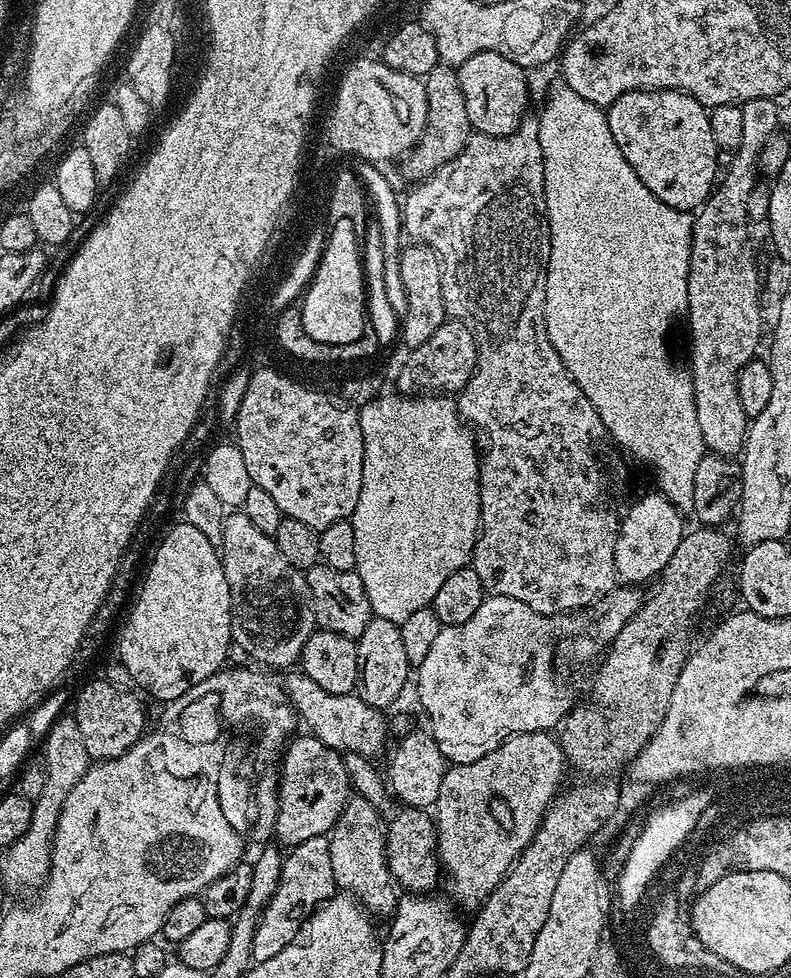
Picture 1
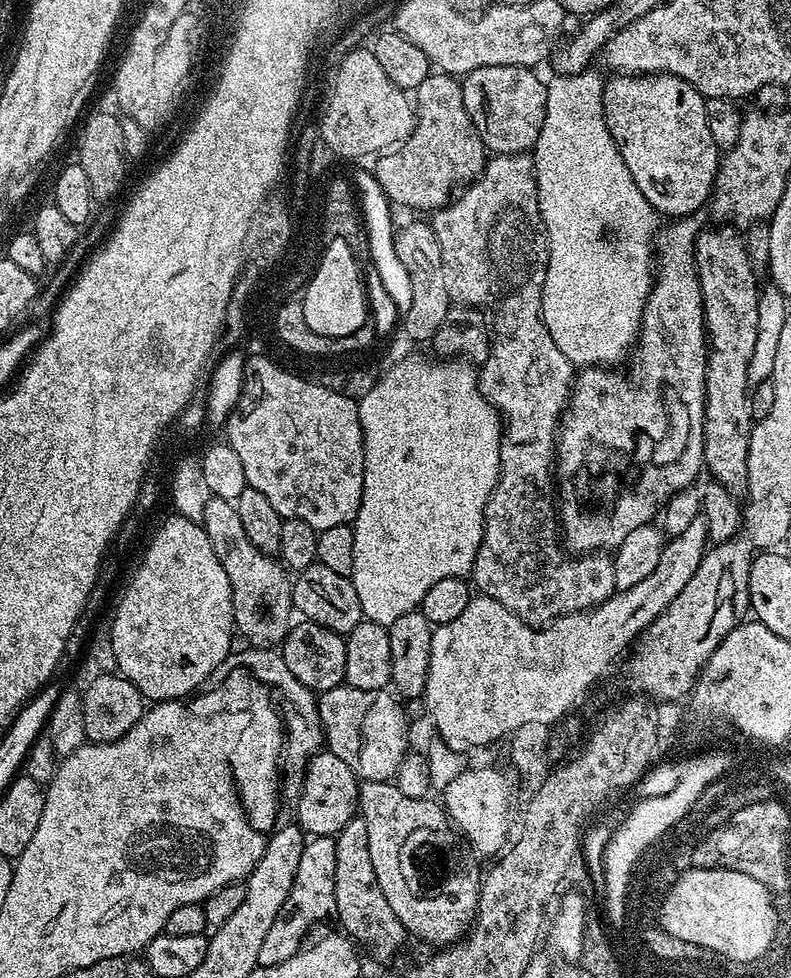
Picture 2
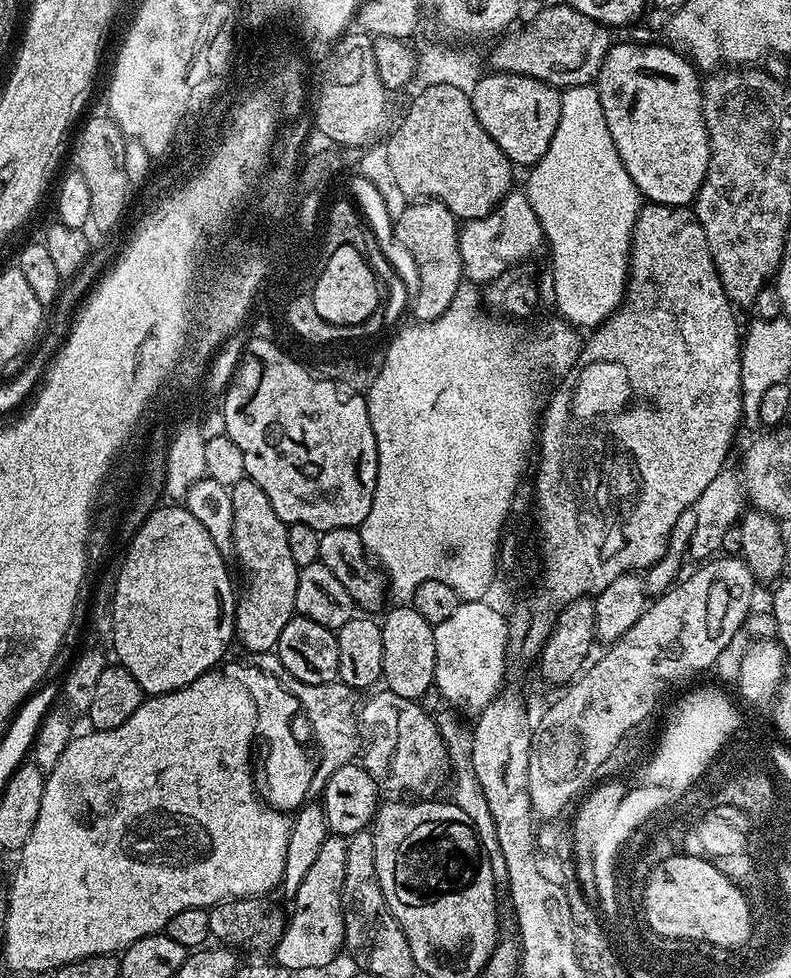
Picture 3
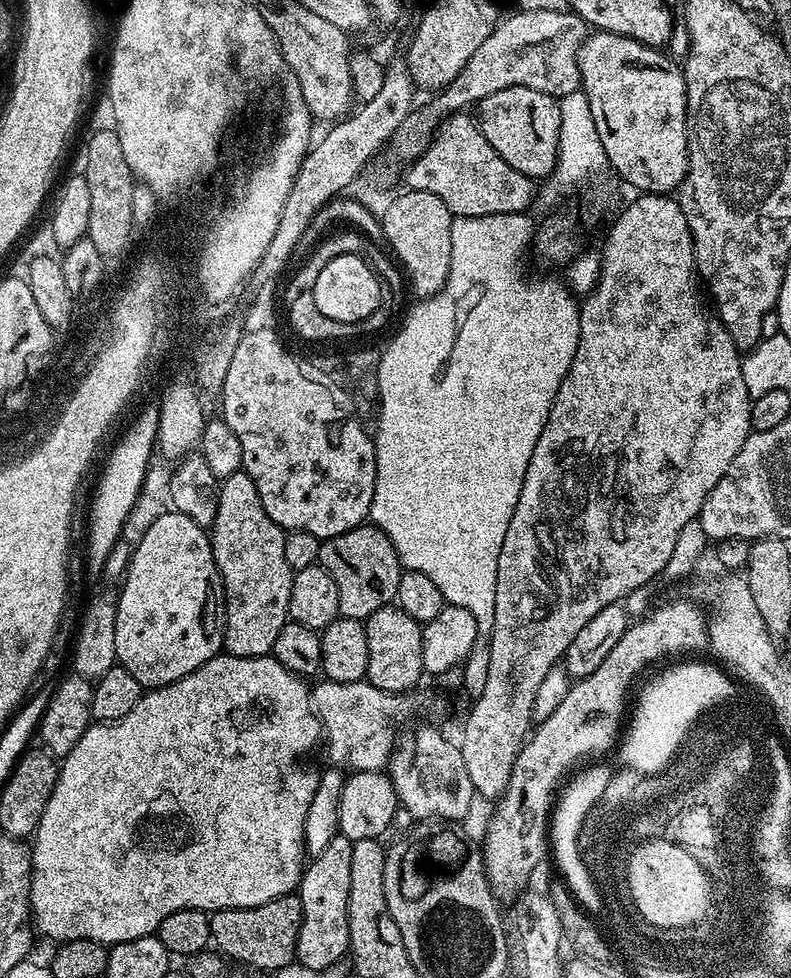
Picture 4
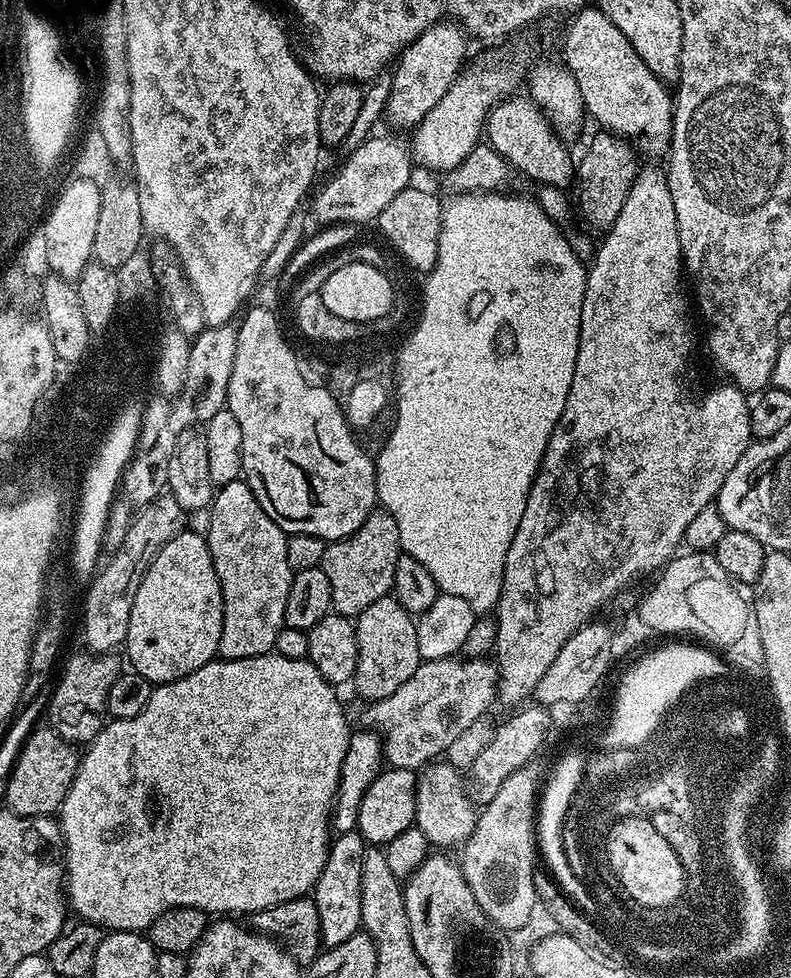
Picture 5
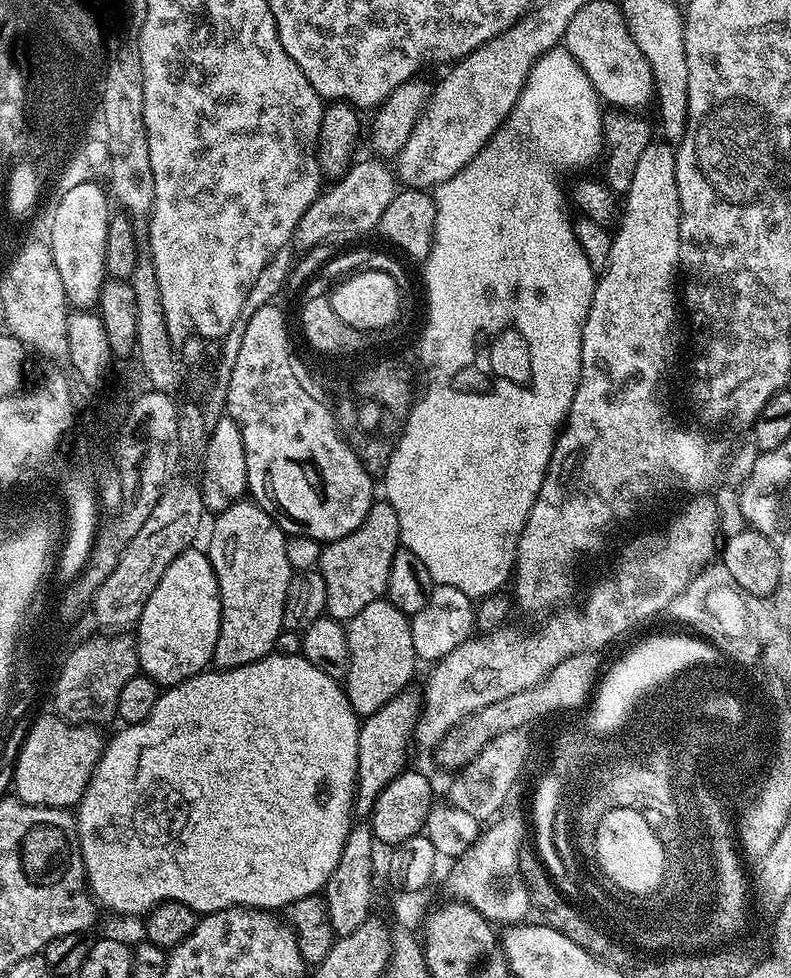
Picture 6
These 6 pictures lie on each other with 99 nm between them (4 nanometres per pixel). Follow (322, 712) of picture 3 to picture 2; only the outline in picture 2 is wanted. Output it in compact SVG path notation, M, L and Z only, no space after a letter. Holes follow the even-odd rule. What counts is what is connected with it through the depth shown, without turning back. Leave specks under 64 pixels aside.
M244 646L244 649L229 652L228 657L216 668L215 675L223 678L228 672L246 669L254 679L258 679L274 693L275 703L283 720L286 737L286 751L280 762L280 810L279 819L291 821L301 802L302 788L305 786L305 772L310 760L321 751L324 737L318 712L317 695L308 687L302 686L298 678L294 678L293 671L284 663L281 653L275 647L257 648Z

